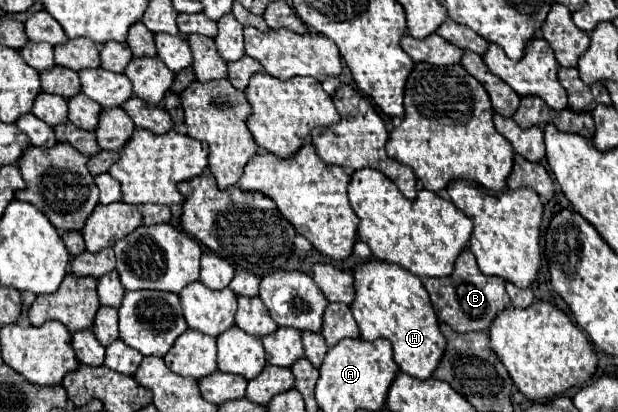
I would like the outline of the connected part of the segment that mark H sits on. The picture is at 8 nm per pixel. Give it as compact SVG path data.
M370 260L356 266L354 286L356 298L350 310L358 322L360 336L368 342L378 338L390 340L394 346L394 362L402 372L418 380L432 378L432 372L438 368L444 356L446 338L440 332L436 310L430 304L430 296L424 290L422 280L398 264Z

